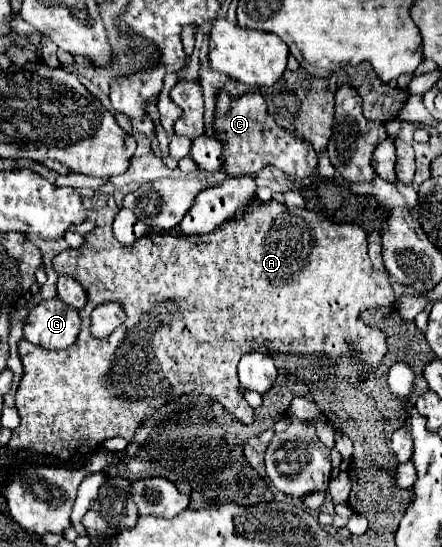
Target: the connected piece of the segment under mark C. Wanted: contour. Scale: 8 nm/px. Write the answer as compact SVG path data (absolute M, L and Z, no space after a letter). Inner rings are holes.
M218 92L212 128L216 138L224 144L224 170L230 178L256 174L264 166L278 166L288 176L306 178L318 166L318 154L312 144L280 128L268 114L266 100L260 92L248 92L236 100L232 100L226 92Z

